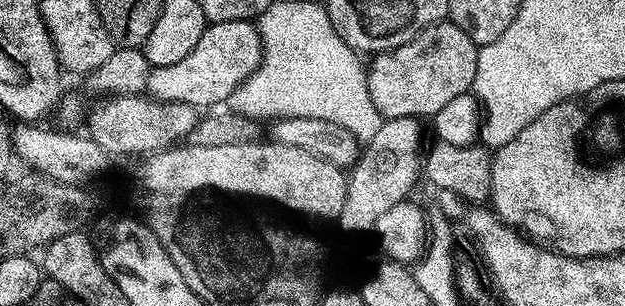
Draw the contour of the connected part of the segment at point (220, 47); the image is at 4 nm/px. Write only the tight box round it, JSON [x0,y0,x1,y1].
[145,20,261,109]

